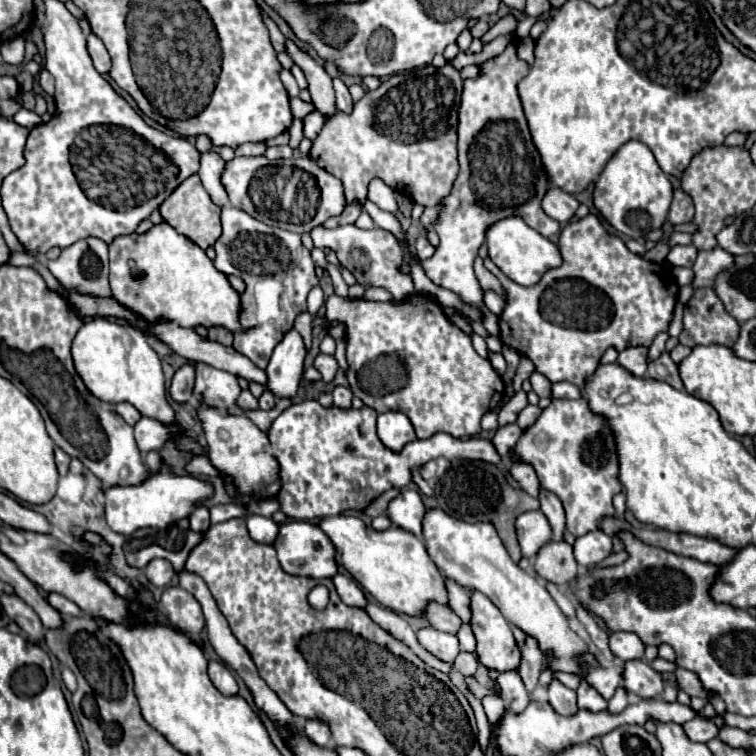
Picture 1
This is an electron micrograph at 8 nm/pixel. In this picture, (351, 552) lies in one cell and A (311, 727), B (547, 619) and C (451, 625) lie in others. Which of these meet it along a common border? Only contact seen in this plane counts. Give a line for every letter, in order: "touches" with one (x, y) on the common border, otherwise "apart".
A: apart
B: touches (431, 558)
C: touches (429, 602)

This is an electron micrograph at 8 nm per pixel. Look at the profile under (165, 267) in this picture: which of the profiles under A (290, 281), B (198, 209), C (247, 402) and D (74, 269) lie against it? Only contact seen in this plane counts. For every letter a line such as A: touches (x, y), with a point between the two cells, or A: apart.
A: touches (239, 311)
B: touches (184, 235)
C: apart
D: touches (108, 271)

